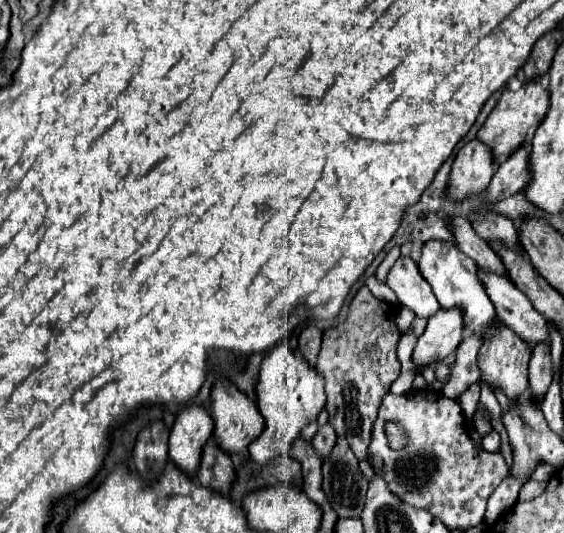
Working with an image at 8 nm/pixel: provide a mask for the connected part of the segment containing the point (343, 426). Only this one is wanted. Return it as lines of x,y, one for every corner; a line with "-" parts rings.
361,287
351,301
347,321
323,333
317,371
325,379
329,423
337,435
347,439
357,459
367,459
379,405
401,373
397,357
401,331
395,325
395,317
397,309
391,303
373,297
367,287

